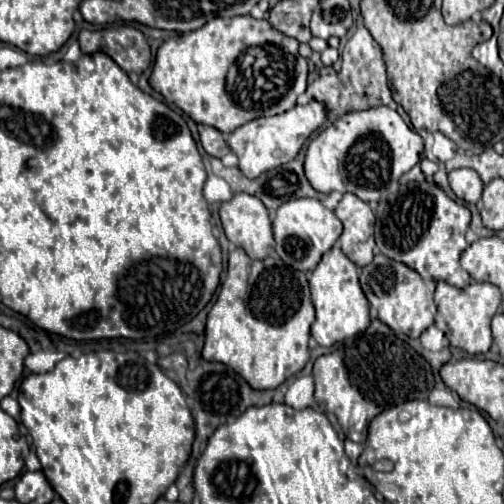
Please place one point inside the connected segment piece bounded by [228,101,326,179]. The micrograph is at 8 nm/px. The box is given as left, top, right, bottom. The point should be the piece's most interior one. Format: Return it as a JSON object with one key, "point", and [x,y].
{"point":[267,142]}

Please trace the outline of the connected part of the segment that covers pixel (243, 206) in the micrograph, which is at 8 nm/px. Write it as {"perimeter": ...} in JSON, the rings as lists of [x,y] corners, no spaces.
{"perimeter":[[[236,193],[220,205],[220,221],[226,237],[242,247],[250,259],[266,259],[274,251],[272,225],[266,207],[254,195]]]}

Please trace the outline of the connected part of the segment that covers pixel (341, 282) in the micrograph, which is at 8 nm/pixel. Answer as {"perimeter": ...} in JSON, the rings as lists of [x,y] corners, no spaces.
{"perimeter":[[[334,245],[328,253],[324,253],[318,267],[310,273],[308,281],[310,281],[310,291],[312,291],[312,303],[316,307],[312,337],[316,339],[318,345],[332,347],[334,343],[354,337],[368,327],[370,305],[358,283],[358,267],[342,253],[338,245]]]}

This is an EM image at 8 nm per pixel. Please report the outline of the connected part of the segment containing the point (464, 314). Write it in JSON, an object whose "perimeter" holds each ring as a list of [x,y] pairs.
{"perimeter":[[[438,281],[434,301],[437,306],[437,317],[444,317],[448,331],[446,337],[450,339],[452,347],[460,347],[468,351],[470,355],[486,353],[492,345],[492,333],[490,333],[490,321],[492,315],[500,307],[500,291],[492,283],[470,283],[464,289],[458,289],[446,281]]]}

